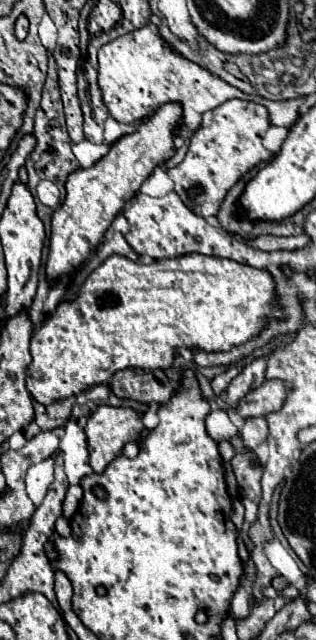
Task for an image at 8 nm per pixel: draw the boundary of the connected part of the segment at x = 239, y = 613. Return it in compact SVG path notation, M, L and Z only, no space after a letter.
M238 589L232 597L232 615L234 619L242 619L248 615L248 603L250 603L250 595L244 589Z

